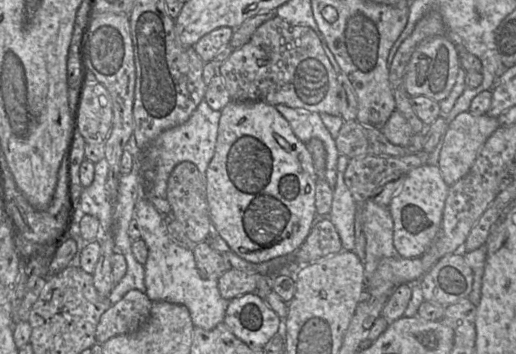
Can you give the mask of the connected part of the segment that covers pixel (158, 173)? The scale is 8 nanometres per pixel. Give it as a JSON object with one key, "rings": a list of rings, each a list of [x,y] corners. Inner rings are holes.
{"rings":[[[203,99],[186,122],[161,133],[141,155],[145,197],[161,215],[171,216],[166,189],[169,176],[178,164],[189,162],[195,165],[204,185],[206,171],[215,152],[220,116],[221,112],[213,110]]]}

